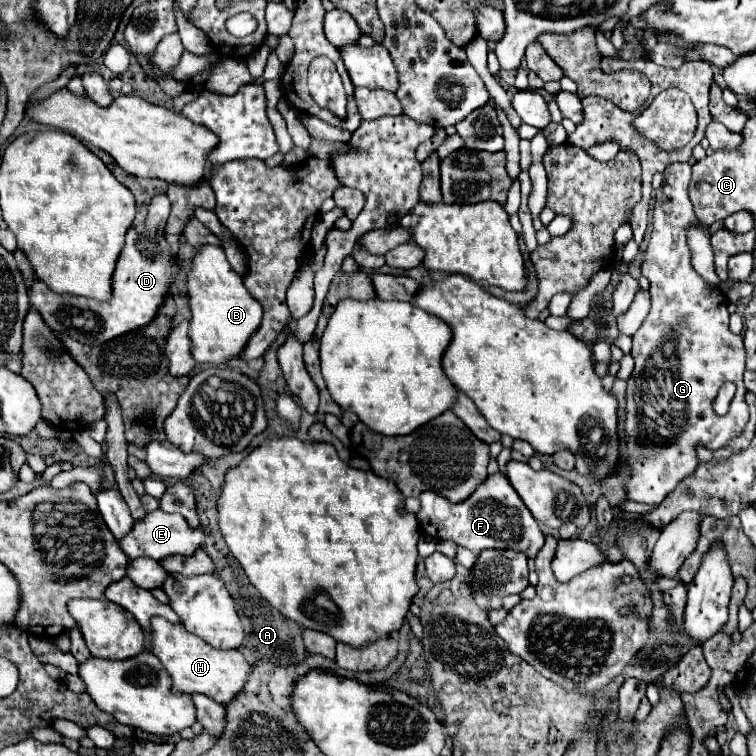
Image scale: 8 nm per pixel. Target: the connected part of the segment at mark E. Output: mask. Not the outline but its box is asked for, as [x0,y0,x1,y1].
[118,510,204,560]

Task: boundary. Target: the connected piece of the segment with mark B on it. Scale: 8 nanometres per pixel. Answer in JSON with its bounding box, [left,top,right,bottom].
[186,244,262,364]

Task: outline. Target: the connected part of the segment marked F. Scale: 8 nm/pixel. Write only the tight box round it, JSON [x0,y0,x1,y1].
[416,472,544,558]

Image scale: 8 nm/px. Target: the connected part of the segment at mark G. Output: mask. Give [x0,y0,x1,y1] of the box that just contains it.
[624,162,748,504]

